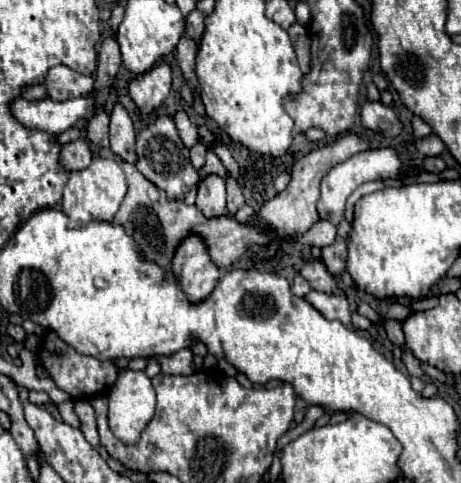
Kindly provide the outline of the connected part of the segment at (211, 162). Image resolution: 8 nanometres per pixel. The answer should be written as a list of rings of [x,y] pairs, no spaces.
[[[208,151],[204,167],[202,167],[202,169],[198,169],[198,177],[200,177],[200,181],[205,179],[210,174],[218,174],[226,180],[226,173],[227,172],[224,165],[222,165],[222,161],[220,161],[220,159],[218,159],[212,151]]]

